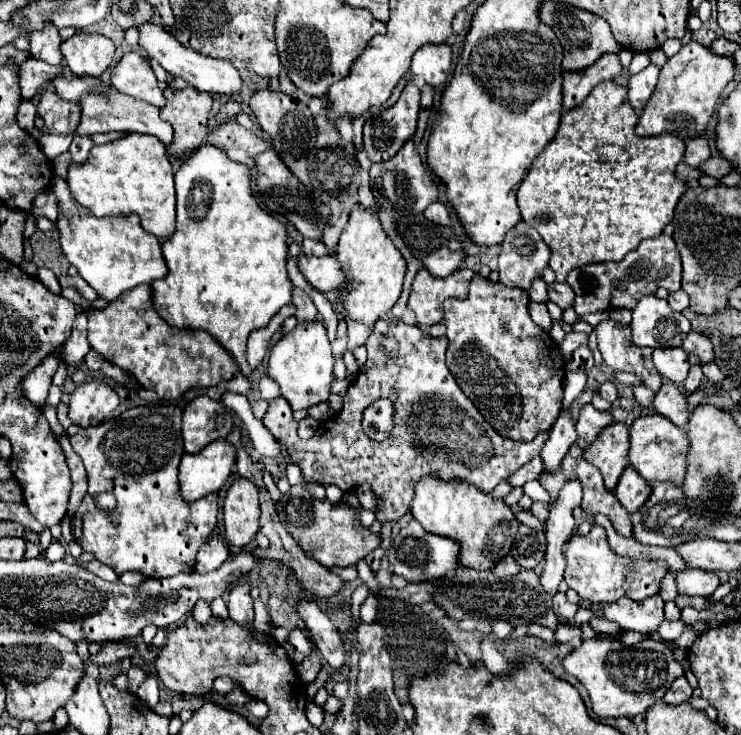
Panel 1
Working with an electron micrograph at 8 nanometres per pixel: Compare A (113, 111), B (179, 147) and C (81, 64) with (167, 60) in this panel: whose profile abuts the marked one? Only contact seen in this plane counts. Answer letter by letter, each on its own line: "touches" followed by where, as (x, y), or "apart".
A: apart
B: touches (192, 85)
C: apart

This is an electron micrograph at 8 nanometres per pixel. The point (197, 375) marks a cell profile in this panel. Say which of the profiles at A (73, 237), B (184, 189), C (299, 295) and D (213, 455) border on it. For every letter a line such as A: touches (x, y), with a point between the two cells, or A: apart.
A: touches (131, 289)
B: touches (192, 329)
C: apart
D: apart

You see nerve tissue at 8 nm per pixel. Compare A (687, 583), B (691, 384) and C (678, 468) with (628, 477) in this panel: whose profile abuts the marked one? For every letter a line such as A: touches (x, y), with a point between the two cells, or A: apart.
A: apart
B: apart
C: touches (639, 474)

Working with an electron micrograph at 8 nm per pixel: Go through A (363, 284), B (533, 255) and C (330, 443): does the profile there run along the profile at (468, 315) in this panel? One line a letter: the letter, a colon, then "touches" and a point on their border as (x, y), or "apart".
A: apart
B: touches (512, 286)
C: touches (466, 395)

